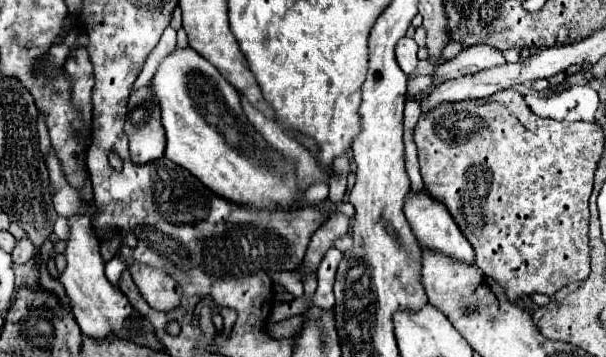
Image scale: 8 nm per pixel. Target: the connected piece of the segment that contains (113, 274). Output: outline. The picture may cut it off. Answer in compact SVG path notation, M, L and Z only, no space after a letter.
M117 254L105 264L105 276L113 286L117 286L117 280L123 270L125 270L125 260L117 260Z

